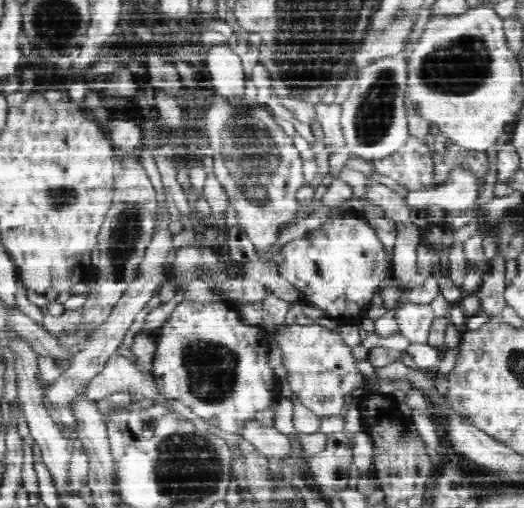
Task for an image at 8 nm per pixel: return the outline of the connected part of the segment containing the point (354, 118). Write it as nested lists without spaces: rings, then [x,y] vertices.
[[[382,57],[358,73],[356,83],[350,87],[348,99],[342,103],[340,113],[340,134],[350,155],[356,155],[370,163],[394,153],[404,145],[408,137],[408,124],[404,119],[406,107],[402,101],[408,66],[400,57]]]

